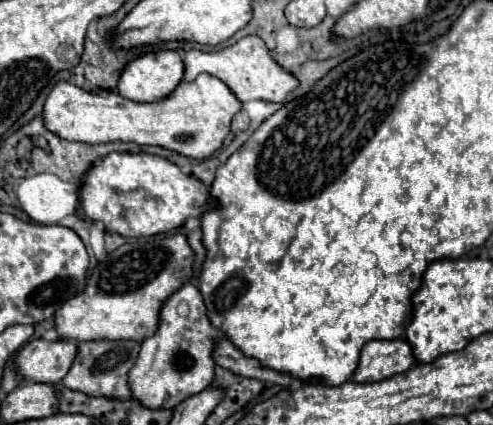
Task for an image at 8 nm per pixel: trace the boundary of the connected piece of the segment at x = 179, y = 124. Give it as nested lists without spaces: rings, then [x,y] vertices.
[[[200,74],[192,82],[180,82],[182,90],[174,90],[158,102],[138,104],[116,92],[86,92],[70,82],[56,82],[46,96],[42,118],[44,126],[64,140],[86,144],[102,142],[134,142],[140,146],[162,146],[188,158],[204,160],[216,152],[230,132],[230,120],[242,110],[242,102],[232,90],[210,74]]]

